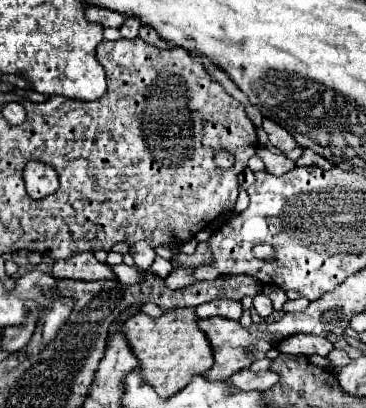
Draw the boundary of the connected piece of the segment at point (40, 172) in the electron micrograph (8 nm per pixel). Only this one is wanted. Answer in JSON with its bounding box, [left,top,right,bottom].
[25,162,59,198]

